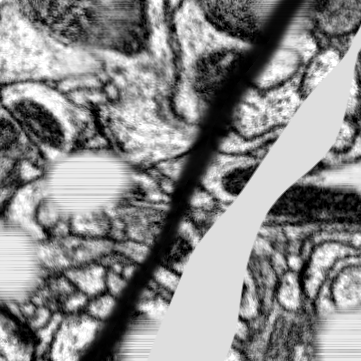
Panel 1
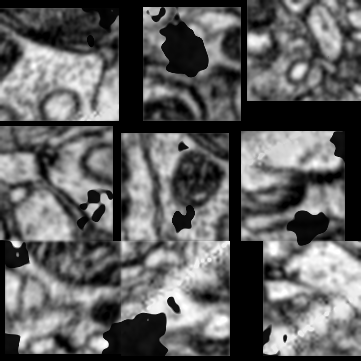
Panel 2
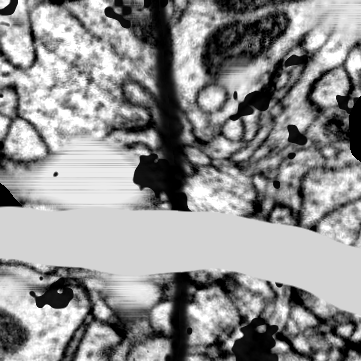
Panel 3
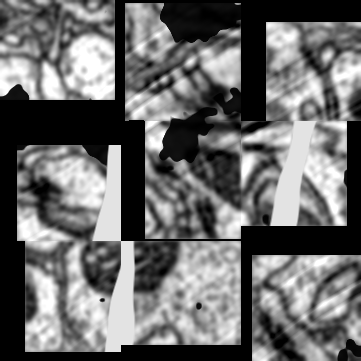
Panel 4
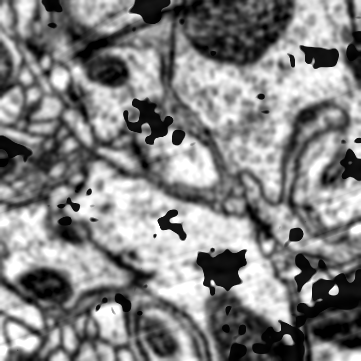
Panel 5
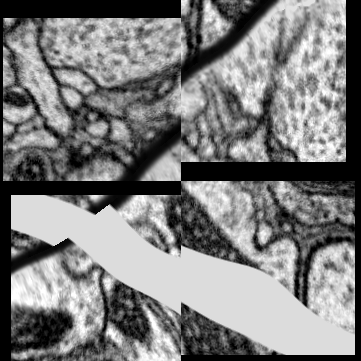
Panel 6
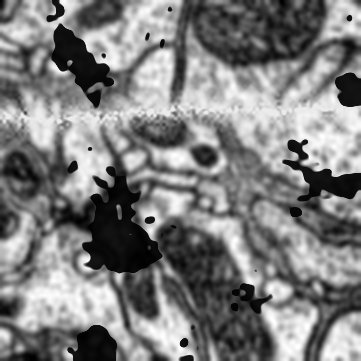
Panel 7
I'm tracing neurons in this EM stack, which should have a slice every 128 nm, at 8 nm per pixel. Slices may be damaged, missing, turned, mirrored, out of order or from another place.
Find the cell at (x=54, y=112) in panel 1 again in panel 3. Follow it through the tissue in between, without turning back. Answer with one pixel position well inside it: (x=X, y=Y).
(x=331, y=88)

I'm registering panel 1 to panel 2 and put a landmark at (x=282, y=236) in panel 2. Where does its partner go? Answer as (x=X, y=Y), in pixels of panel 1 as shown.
(x=278, y=218)

